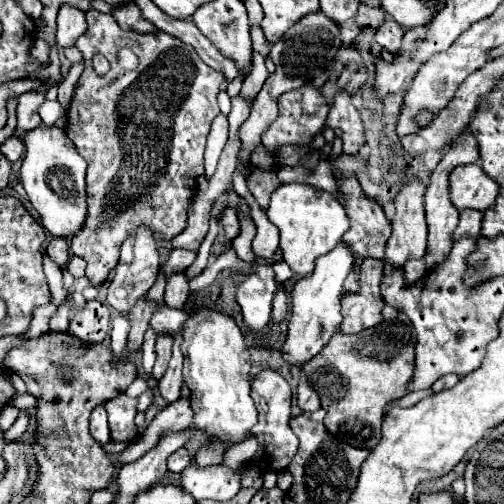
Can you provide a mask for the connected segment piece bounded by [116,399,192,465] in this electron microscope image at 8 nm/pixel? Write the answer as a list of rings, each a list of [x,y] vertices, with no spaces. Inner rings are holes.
[[[178,399],[172,405],[166,405],[162,411],[158,411],[158,415],[146,427],[146,431],[134,443],[130,443],[122,453],[116,455],[116,461],[120,465],[138,461],[148,449],[156,447],[156,443],[164,433],[180,433],[186,431],[190,425],[192,425],[190,403],[188,399]]]

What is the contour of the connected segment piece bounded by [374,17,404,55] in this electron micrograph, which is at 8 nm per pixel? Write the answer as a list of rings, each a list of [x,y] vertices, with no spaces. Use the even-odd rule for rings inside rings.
[[[390,17],[376,29],[376,43],[380,43],[380,47],[388,49],[392,55],[396,53],[396,49],[400,49],[400,39],[404,35],[404,29],[400,29],[400,25],[396,25]]]

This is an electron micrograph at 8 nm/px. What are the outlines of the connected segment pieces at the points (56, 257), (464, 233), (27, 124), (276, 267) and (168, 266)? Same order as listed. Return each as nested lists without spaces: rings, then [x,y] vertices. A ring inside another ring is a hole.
[[[54,237],[54,239],[50,241],[46,253],[50,255],[52,261],[56,261],[56,263],[64,269],[64,265],[68,263],[68,247],[70,247],[70,243],[68,243],[66,237]]]
[[[476,209],[460,211],[460,223],[456,227],[454,237],[456,239],[464,239],[464,237],[476,239],[476,237],[480,237],[480,221],[482,221],[482,211],[476,211]]]
[[[44,87],[34,89],[32,93],[24,93],[18,97],[18,137],[22,139],[22,133],[28,129],[34,129],[38,125],[42,125],[42,119],[38,115],[38,107],[44,103],[46,99],[46,91]]]
[[[284,261],[268,263],[268,267],[274,271],[274,275],[276,275],[276,281],[278,281],[278,283],[284,283],[284,281],[288,281],[288,279],[292,277],[292,271],[290,271],[290,267],[288,267]]]
[[[172,249],[170,257],[166,259],[166,263],[162,265],[160,273],[164,275],[164,279],[168,279],[172,273],[176,273],[176,269],[188,269],[194,263],[196,255],[192,251],[184,251],[184,249]]]

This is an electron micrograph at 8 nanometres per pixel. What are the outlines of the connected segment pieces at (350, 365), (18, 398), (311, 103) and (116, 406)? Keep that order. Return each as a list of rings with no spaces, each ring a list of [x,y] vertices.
[[[398,313],[394,321],[382,321],[372,329],[364,329],[364,333],[336,333],[312,361],[302,365],[300,373],[308,377],[310,385],[320,395],[322,409],[326,411],[324,425],[330,433],[354,447],[376,447],[380,441],[384,409],[388,403],[408,393],[406,385],[412,379],[414,369],[412,339],[416,339],[416,329],[412,329],[412,323],[404,313]]]
[[[16,393],[14,399],[10,401],[10,405],[16,405],[18,409],[34,409],[34,407],[38,407],[38,399],[30,393],[24,393],[24,395]]]
[[[306,81],[300,89],[294,89],[294,91],[280,95],[278,109],[280,109],[280,113],[278,113],[276,121],[262,135],[264,149],[268,149],[272,153],[284,145],[310,145],[314,141],[314,137],[322,131],[326,117],[328,117],[328,111],[330,111],[324,97],[320,97],[320,89],[316,85],[312,85],[310,81]]]
[[[124,393],[106,403],[108,423],[110,423],[110,439],[112,441],[130,443],[138,437],[138,427],[134,423],[134,417],[138,413],[136,405],[138,405],[138,399],[130,399]]]

